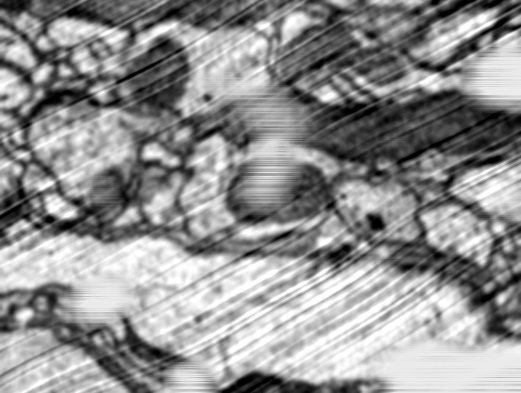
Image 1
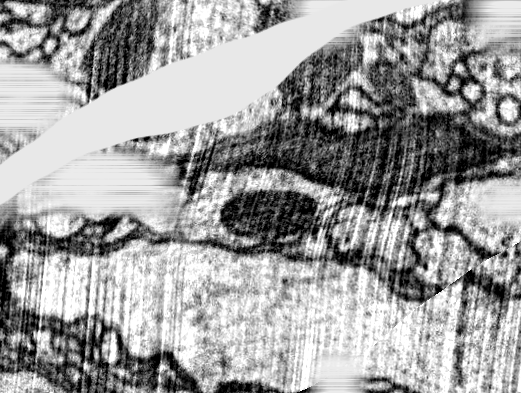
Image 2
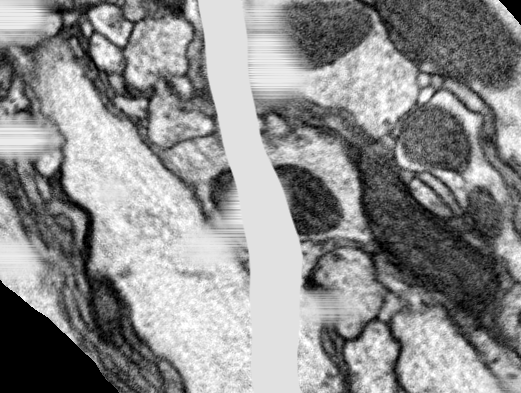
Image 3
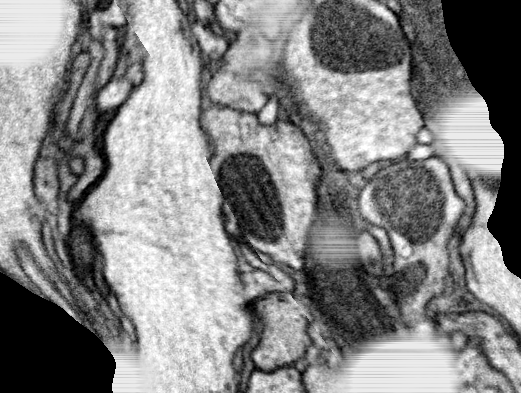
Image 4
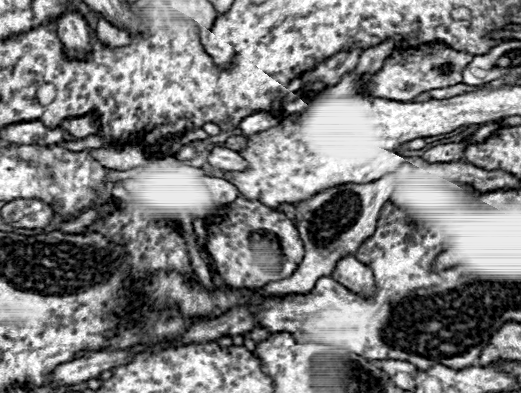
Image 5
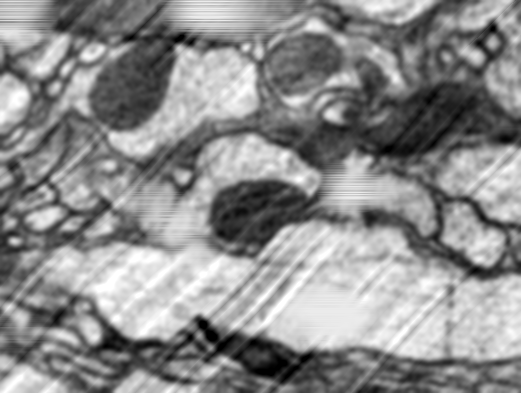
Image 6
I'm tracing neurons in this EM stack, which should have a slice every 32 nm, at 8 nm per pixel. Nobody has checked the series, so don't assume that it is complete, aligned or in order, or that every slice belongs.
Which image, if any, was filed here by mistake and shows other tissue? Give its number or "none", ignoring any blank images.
5

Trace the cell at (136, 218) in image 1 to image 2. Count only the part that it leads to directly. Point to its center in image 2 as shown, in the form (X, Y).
(124, 228)

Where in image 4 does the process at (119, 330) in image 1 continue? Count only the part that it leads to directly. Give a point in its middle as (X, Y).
(111, 96)

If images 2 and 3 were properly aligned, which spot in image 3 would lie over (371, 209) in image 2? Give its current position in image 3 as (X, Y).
(370, 270)

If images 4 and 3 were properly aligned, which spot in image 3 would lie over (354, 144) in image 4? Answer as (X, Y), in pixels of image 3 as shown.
(376, 115)

